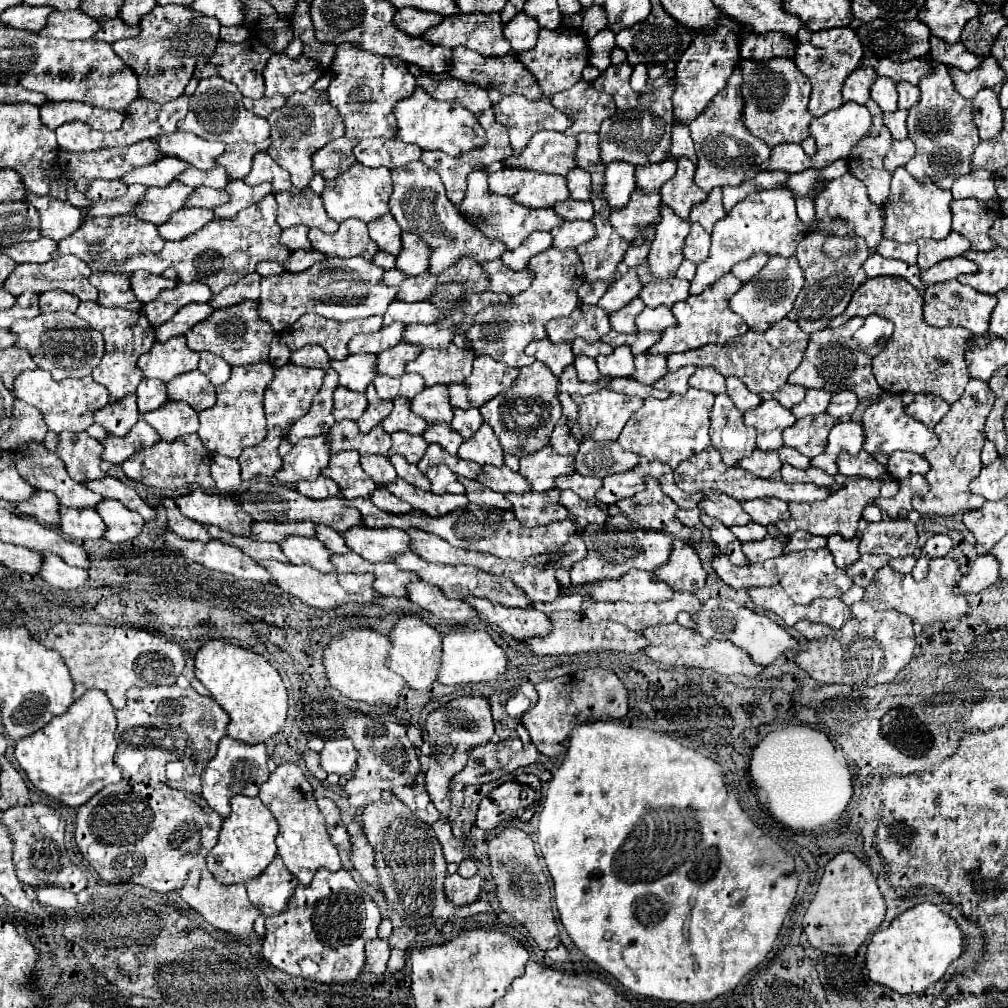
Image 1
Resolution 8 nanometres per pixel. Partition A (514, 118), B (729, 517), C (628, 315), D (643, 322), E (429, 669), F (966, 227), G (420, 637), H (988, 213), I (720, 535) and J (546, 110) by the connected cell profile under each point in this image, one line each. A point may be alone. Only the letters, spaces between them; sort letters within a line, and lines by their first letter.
A J
B
C
D
E G
F H
I

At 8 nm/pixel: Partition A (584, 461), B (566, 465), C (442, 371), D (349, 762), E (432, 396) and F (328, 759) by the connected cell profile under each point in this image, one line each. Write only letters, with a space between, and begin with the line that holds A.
A
B
C
D F
E

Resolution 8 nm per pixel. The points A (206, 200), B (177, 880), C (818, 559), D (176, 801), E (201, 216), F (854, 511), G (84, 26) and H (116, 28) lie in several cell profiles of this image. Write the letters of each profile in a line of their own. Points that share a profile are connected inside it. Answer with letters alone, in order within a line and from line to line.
A
B D
C
E
F
G
H

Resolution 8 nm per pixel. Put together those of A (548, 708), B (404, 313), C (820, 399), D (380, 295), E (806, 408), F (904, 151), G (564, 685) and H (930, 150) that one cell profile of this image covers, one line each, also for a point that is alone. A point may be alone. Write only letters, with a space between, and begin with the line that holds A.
A G
B
C E
D
F
H

